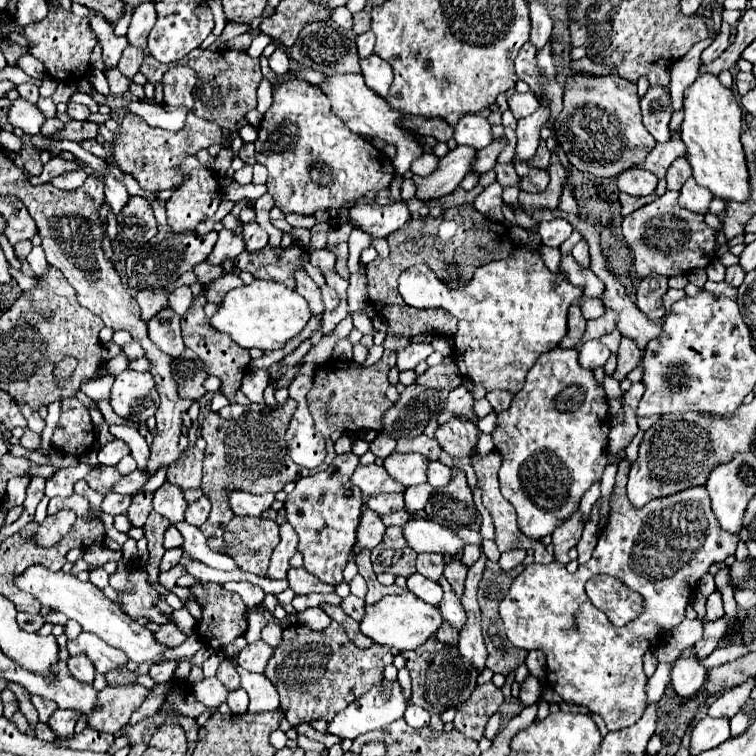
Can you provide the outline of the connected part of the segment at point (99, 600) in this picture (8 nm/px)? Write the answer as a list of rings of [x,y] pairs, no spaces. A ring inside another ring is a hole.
[[[34,565],[32,569],[26,569],[26,573],[22,573],[22,577],[18,577],[16,585],[22,591],[32,593],[42,605],[50,605],[54,611],[62,611],[68,619],[78,621],[82,625],[82,631],[94,633],[100,639],[104,639],[108,645],[122,649],[136,663],[158,661],[162,657],[162,653],[166,651],[164,645],[156,645],[152,631],[148,631],[144,625],[136,623],[134,619],[130,619],[116,603],[112,603],[102,593],[102,589],[98,589],[92,583],[82,583],[74,575],[66,575],[62,571],[52,573],[48,569],[40,569],[40,565]]]

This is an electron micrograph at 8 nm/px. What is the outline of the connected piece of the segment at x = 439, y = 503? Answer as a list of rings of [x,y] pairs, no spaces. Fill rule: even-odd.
[[[452,467],[452,479],[448,485],[432,491],[424,511],[432,521],[450,527],[452,531],[458,531],[462,527],[478,531],[482,521],[480,513],[474,507],[466,475],[458,467]]]

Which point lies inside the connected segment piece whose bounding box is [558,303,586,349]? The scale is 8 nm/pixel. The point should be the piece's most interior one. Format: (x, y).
(576, 323)

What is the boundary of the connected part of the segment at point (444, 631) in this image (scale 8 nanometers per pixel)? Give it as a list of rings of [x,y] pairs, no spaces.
[[[443,621],[442,626],[436,632],[436,638],[442,643],[448,645],[457,645],[459,633],[446,621]]]

